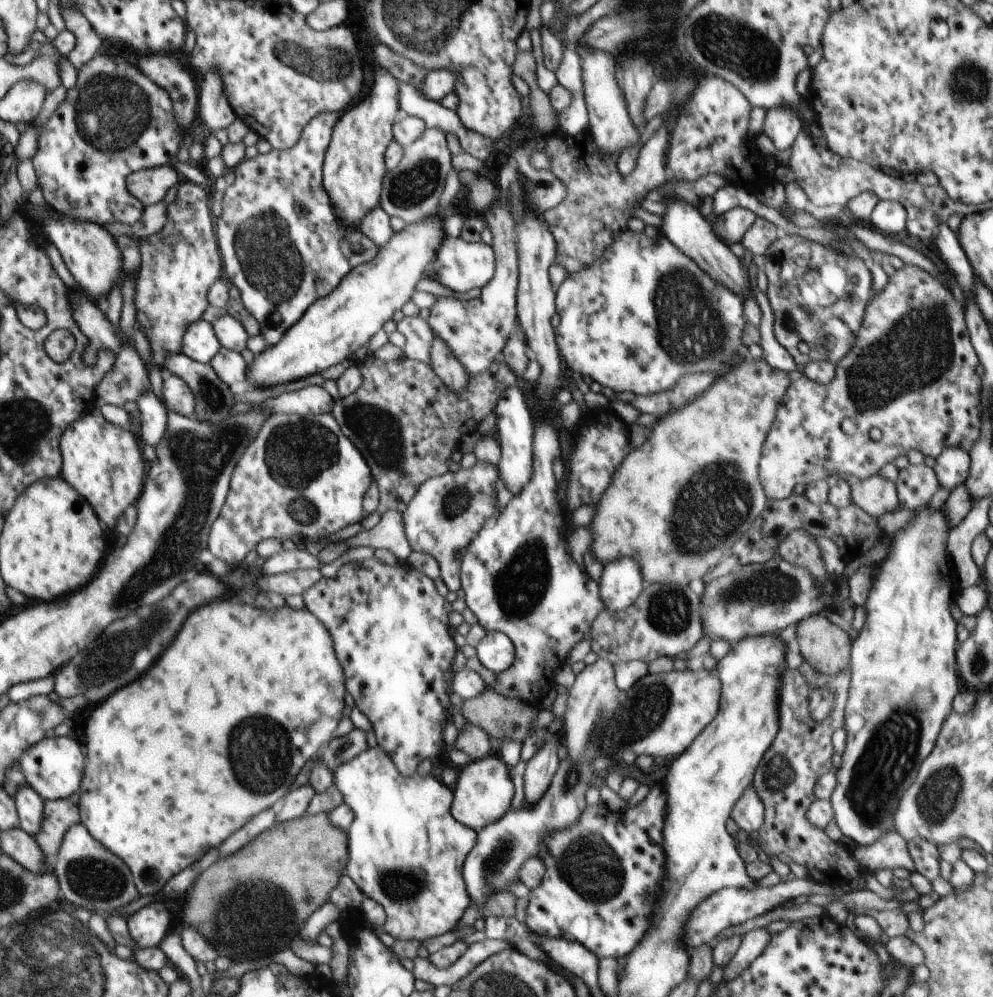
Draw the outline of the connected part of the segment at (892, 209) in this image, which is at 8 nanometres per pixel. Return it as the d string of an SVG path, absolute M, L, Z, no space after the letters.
M880 199L868 223L884 234L900 234L907 230L907 212L898 201Z

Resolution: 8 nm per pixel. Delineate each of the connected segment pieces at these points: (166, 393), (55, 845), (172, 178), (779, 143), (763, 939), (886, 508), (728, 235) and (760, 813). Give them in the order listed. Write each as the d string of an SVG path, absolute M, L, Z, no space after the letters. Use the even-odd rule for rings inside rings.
M165 374L162 388L164 400L172 411L185 417L195 412L195 396L183 378L172 374Z
M80 792L58 801L45 800L43 828L33 837L38 841L38 846L42 848L53 867L65 835L68 834L72 825L81 823L80 802Z
M172 165L152 167L126 177L128 190L144 206L160 202L172 186L178 184L178 173Z
M777 106L767 110L762 133L772 139L777 152L791 148L799 132L805 128L799 116L790 107Z
M754 929L748 932L741 940L737 953L732 960L723 968L724 981L735 979L739 974L746 970L749 965L758 958L771 941L771 934L764 929Z
M880 475L871 476L862 482L853 480L851 484L853 502L874 518L902 508L896 485Z
M736 207L714 220L713 229L726 245L741 242L745 232L755 221L756 215L748 209Z
M750 783L734 805L730 816L742 830L750 833L756 832L762 826L764 815L762 799L757 795L755 786Z

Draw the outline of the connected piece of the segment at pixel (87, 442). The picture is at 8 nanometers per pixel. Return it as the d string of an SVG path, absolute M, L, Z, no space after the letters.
M90 411L74 422L61 437L62 478L67 480L91 506L96 506L100 522L108 528L116 526L120 514L134 504L143 491L148 466L142 460L138 440L128 430L108 422L101 412Z

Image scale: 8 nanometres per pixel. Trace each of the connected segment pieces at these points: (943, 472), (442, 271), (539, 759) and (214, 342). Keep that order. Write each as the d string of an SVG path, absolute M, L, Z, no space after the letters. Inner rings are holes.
M956 447L944 449L933 468L939 485L951 493L967 479L970 463L971 458L964 449Z
M446 236L443 245L438 249L435 261L425 274L454 292L468 292L468 290L486 286L492 280L494 273L495 254L491 245L484 241L468 243L460 236Z
M547 734L545 745L524 764L523 781L526 805L538 804L550 788L552 779L559 767L556 751L559 740Z
M200 319L186 329L181 352L192 360L209 363L221 348L213 324Z

